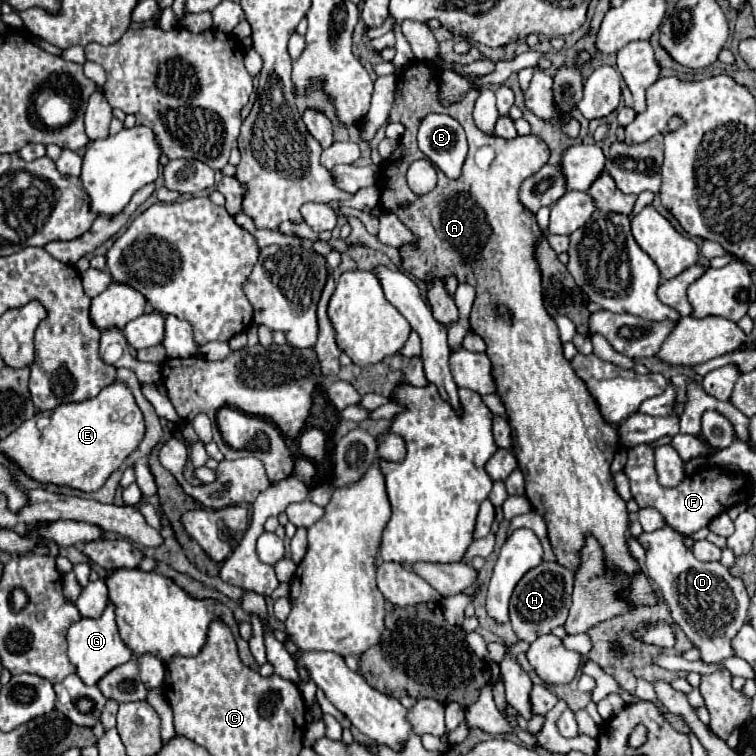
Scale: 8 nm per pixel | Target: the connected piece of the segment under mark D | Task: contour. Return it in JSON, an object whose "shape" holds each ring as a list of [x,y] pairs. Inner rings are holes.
{"shape":[[[664,526],[656,532],[642,532],[636,540],[646,550],[644,570],[656,588],[662,592],[670,608],[674,624],[700,648],[700,658],[706,664],[716,664],[732,656],[732,638],[746,622],[748,594],[740,578],[734,578],[720,562],[700,562],[682,542],[682,534]]]}

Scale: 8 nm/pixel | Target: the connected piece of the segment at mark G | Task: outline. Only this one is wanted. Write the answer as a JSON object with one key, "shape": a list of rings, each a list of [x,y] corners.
{"shape":[[[110,602],[100,618],[82,618],[68,628],[68,658],[76,666],[76,674],[84,684],[98,684],[98,680],[108,674],[114,666],[120,666],[132,658],[132,652],[126,648],[118,634],[118,626],[114,620],[114,604]]]}

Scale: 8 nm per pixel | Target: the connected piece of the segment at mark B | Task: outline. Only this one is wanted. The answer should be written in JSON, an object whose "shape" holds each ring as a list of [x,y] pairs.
{"shape":[[[430,114],[422,120],[418,146],[436,164],[446,178],[458,180],[468,154],[464,128],[448,114]]]}

